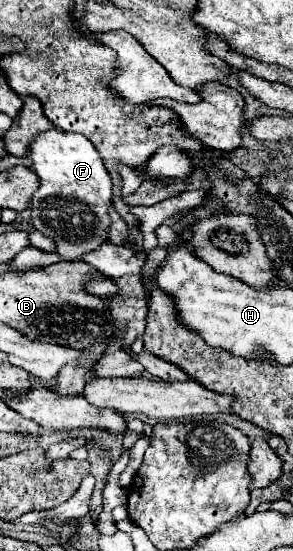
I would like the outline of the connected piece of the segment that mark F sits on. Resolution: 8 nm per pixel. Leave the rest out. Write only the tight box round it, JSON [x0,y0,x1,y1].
[29,129,111,259]

